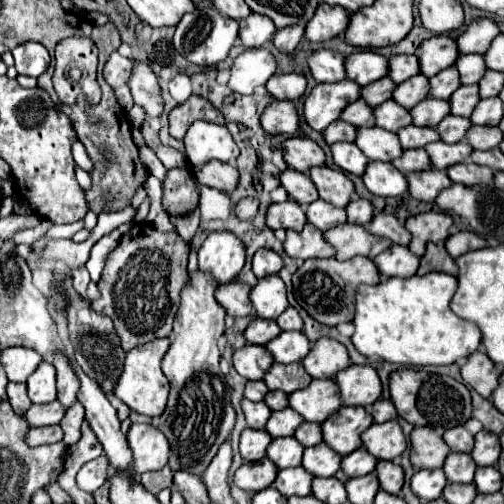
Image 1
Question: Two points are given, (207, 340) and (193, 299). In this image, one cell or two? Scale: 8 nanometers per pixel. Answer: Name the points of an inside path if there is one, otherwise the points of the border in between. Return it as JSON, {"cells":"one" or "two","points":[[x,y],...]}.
{"cells":"one","points":[[206,317]]}

